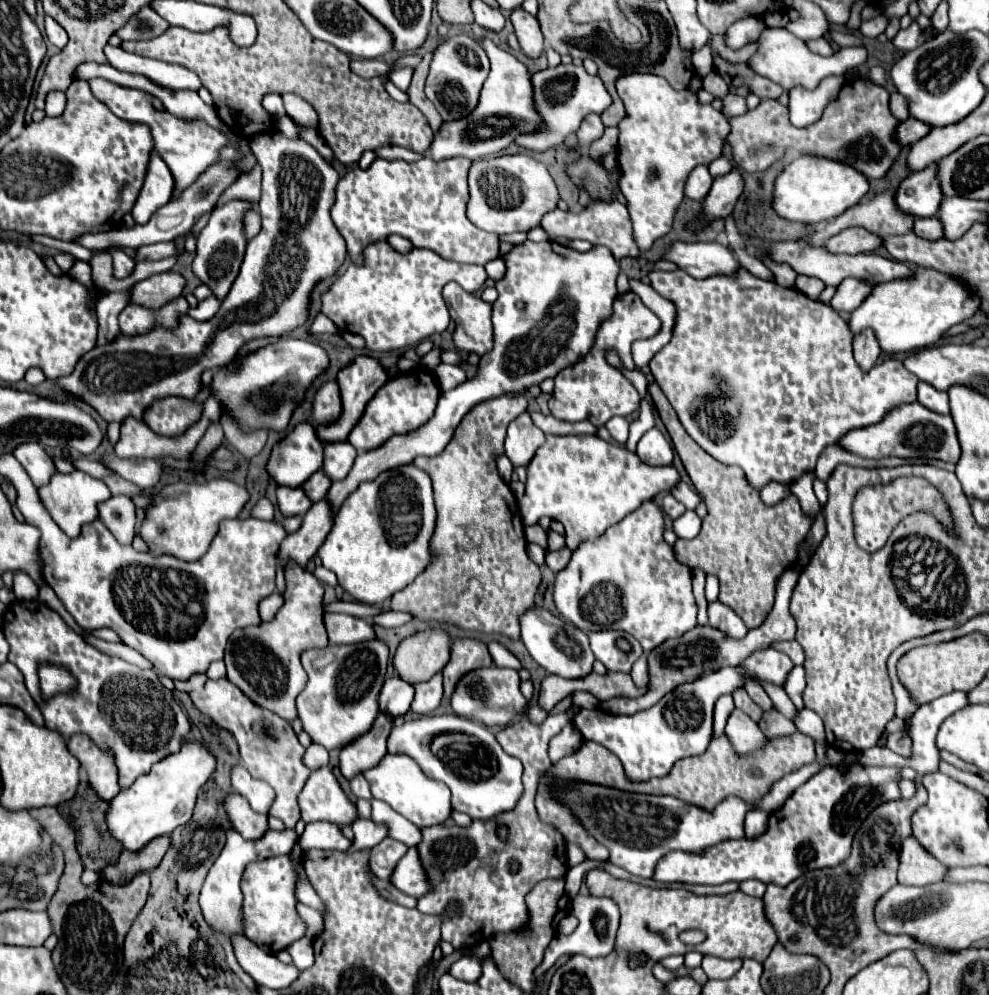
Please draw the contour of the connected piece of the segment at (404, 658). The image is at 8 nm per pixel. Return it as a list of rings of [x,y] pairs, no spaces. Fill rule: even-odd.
[[[443,627],[419,631],[397,647],[395,673],[413,685],[427,681],[447,665],[449,653],[451,637]]]

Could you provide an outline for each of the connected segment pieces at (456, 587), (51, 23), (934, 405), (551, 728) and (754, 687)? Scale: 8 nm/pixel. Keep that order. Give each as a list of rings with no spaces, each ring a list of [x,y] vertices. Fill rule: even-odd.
[[[501,395],[499,399],[487,399],[487,403],[479,403],[473,407],[459,427],[455,429],[449,445],[435,457],[417,457],[413,463],[429,473],[435,505],[437,505],[437,527],[431,539],[431,547],[435,551],[435,561],[405,589],[393,595],[391,609],[393,611],[409,611],[423,621],[437,623],[453,623],[463,629],[481,631],[481,633],[501,633],[511,639],[519,639],[519,617],[533,607],[535,591],[541,583],[539,567],[527,555],[527,539],[521,527],[521,519],[517,513],[517,503],[507,487],[507,483],[497,473],[497,457],[503,455],[503,441],[507,425],[527,411],[527,397],[519,395]]]
[[[45,17],[45,33],[47,33],[49,41],[59,49],[63,49],[67,45],[67,41],[69,41],[65,29],[59,27],[59,23],[53,17]]]
[[[920,381],[917,386],[917,401],[935,411],[935,413],[941,413],[941,415],[947,415],[949,413],[949,399],[947,399],[947,393],[943,391],[937,391],[935,387],[931,387],[929,383]]]
[[[565,711],[557,715],[549,713],[541,725],[535,725],[527,719],[527,715],[521,715],[517,723],[497,733],[499,745],[509,755],[517,757],[525,767],[525,791],[515,809],[487,821],[473,821],[467,829],[445,825],[421,829],[421,859],[429,881],[433,883],[433,891],[419,899],[417,909],[427,915],[443,915],[451,903],[459,903],[459,915],[443,919],[441,927],[442,940],[449,941],[456,950],[475,947],[483,943],[483,939],[491,939],[495,933],[517,931],[529,919],[525,895],[535,887],[535,883],[543,879],[567,877],[569,867],[565,865],[565,839],[553,825],[539,819],[535,809],[535,793],[539,777],[551,767],[547,755],[549,739],[569,721],[571,719]]]
[[[750,679],[745,680],[744,689],[747,691],[751,699],[764,711],[769,711],[773,708],[773,703],[764,689]]]

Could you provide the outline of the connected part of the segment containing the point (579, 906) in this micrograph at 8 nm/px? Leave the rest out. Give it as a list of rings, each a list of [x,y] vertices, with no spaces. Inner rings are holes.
[[[577,895],[571,899],[571,913],[579,919],[577,929],[571,935],[563,935],[563,937],[553,937],[553,941],[549,943],[541,965],[535,971],[536,979],[539,979],[545,971],[549,963],[555,963],[563,953],[575,955],[587,955],[587,957],[601,957],[611,953],[613,943],[615,943],[615,933],[619,929],[619,905],[609,899],[609,897],[593,897],[593,895]]]

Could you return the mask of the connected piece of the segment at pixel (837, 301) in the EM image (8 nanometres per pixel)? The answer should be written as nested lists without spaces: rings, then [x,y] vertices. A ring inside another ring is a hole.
[[[845,279],[839,287],[835,297],[831,299],[831,307],[835,311],[855,311],[863,299],[873,291],[873,283],[867,281],[859,281],[859,279]]]

